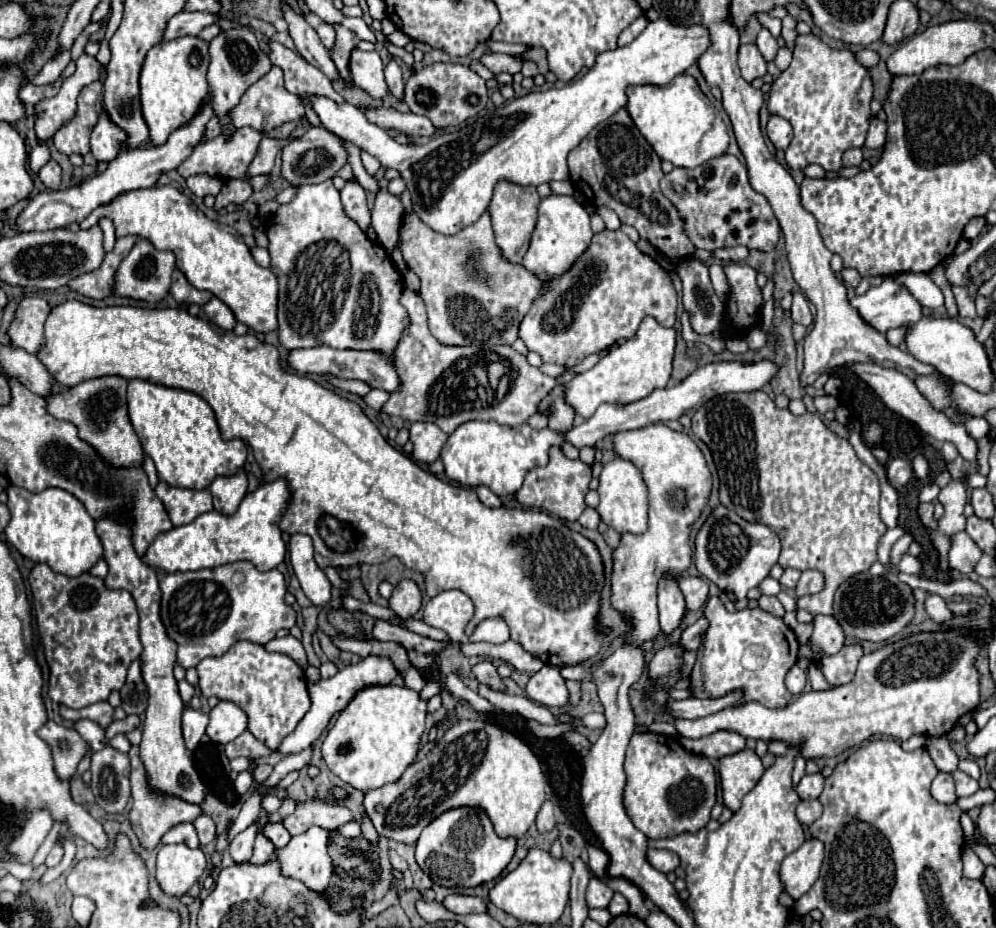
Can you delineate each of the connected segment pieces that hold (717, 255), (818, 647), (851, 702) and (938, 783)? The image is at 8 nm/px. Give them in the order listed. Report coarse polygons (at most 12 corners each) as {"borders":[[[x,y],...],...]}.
{"borders":[[[744,246],[712,252],[718,262],[742,262],[748,256]],[[816,616],[798,656],[810,662],[836,654],[844,634],[834,616]],[[908,636],[782,710],[676,720],[838,756],[872,734],[948,734],[980,704],[978,642]],[[938,772],[932,796],[942,804],[956,802],[952,774]]]}

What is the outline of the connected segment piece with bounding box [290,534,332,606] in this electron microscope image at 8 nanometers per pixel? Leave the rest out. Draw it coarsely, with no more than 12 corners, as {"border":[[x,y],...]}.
{"border":[[290,536],[290,562],[304,594],[330,602],[332,584],[314,562],[312,538]]}

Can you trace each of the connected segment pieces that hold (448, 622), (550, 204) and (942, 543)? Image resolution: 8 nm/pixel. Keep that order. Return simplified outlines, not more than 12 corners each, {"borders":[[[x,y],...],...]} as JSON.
{"borders":[[[446,590],[424,608],[424,622],[444,630],[454,644],[474,604],[462,590]],[[572,196],[540,200],[524,268],[562,276],[590,246],[590,216]],[[952,480],[938,496],[944,516],[930,534],[938,568],[948,570],[952,536],[966,528],[966,482]]]}

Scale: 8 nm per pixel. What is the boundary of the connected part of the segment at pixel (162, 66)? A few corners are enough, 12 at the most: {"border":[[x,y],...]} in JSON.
{"border":[[160,42],[140,94],[150,140],[164,144],[202,110],[208,42]]}

